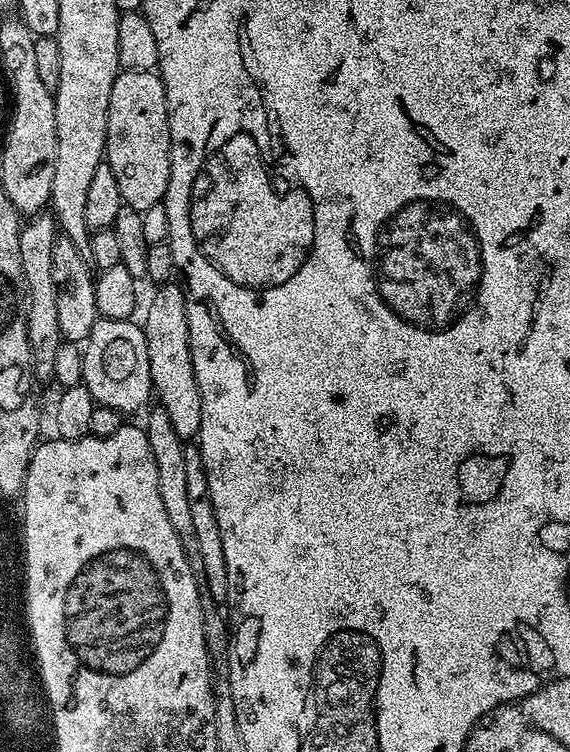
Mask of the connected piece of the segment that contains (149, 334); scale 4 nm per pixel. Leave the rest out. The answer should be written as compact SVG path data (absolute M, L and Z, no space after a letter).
M176 282L159 285L155 291L142 319L146 350L150 358L152 390L155 399L160 399L159 407L174 426L174 434L178 434L180 440L192 442L199 437L202 426L202 394L198 394L198 382L194 378L185 291Z

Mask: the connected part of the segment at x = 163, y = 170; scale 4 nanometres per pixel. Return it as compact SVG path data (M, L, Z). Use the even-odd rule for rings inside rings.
M121 70L114 78L104 154L118 181L120 199L127 207L129 204L136 214L142 214L163 201L170 182L170 118L164 81L155 71Z

